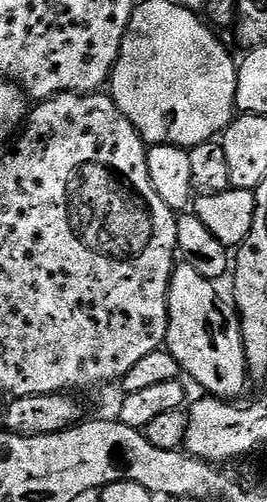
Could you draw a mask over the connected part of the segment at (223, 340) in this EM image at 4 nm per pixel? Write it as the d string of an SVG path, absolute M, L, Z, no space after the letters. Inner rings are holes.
M188 262L173 269L169 283L169 329L164 347L173 355L178 369L202 388L202 393L221 402L233 402L245 392L247 369L240 319L221 301L218 285L203 278Z

